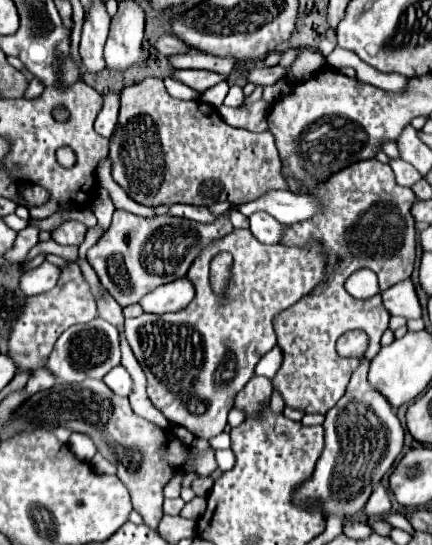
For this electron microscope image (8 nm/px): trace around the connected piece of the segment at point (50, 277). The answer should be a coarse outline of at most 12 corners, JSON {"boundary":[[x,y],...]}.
{"boundary":[[50,262],[24,272],[28,296],[52,290],[62,270]]}

